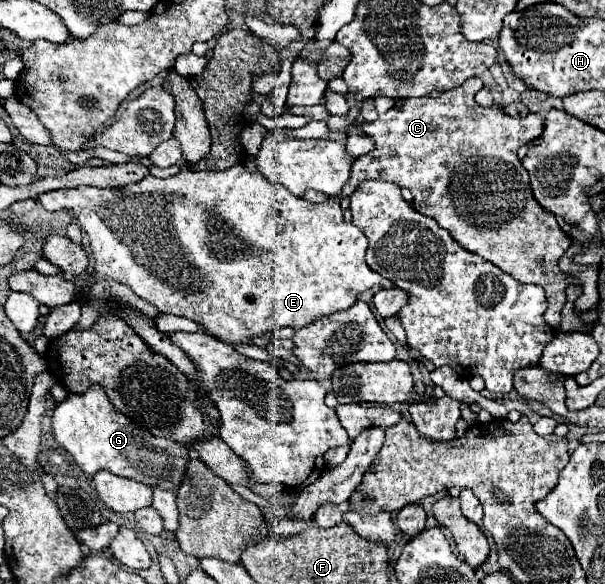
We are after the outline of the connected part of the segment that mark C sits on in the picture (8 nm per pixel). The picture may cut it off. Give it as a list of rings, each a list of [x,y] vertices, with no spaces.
[[[472,77],[472,79],[468,79],[466,83],[462,83],[460,87],[452,89],[452,91],[444,91],[444,93],[440,93],[438,97],[430,97],[430,99],[398,99],[396,105],[394,105],[390,111],[386,111],[384,115],[380,115],[376,121],[366,123],[366,135],[374,141],[374,149],[372,149],[370,153],[366,153],[366,155],[360,155],[360,157],[352,163],[352,173],[350,173],[350,179],[348,179],[346,187],[344,187],[344,195],[342,195],[342,197],[352,195],[354,189],[356,189],[362,181],[370,181],[370,179],[374,179],[374,181],[390,181],[390,183],[396,183],[398,187],[410,189],[412,195],[414,195],[414,209],[420,211],[422,215],[428,215],[428,217],[436,219],[436,221],[440,223],[440,227],[444,227],[464,249],[468,249],[468,251],[472,251],[472,253],[484,257],[486,261],[494,263],[496,267],[500,267],[504,273],[510,273],[510,275],[512,275],[516,281],[520,281],[520,283],[534,283],[534,285],[540,285],[540,287],[546,291],[546,299],[548,299],[548,309],[546,309],[546,313],[544,313],[544,319],[546,319],[546,323],[548,323],[550,327],[560,327],[560,311],[562,311],[562,305],[564,305],[564,301],[566,301],[564,289],[566,289],[570,283],[576,283],[576,279],[566,277],[566,275],[558,269],[558,259],[566,253],[566,249],[568,249],[568,245],[570,245],[570,237],[560,229],[556,217],[554,217],[550,211],[542,209],[542,207],[538,205],[538,201],[534,199],[532,187],[530,187],[528,171],[522,167],[522,163],[520,163],[520,159],[518,159],[518,155],[516,155],[516,151],[518,151],[522,145],[526,145],[526,143],[530,143],[532,139],[536,139],[536,137],[542,135],[542,127],[544,127],[544,125],[542,125],[542,117],[538,117],[538,115],[534,115],[534,113],[528,113],[526,117],[510,117],[510,115],[504,113],[504,109],[498,107],[498,105],[482,107],[482,105],[478,105],[478,103],[474,101],[474,95],[476,95],[480,89],[482,89],[482,81],[480,81],[478,77]]]

